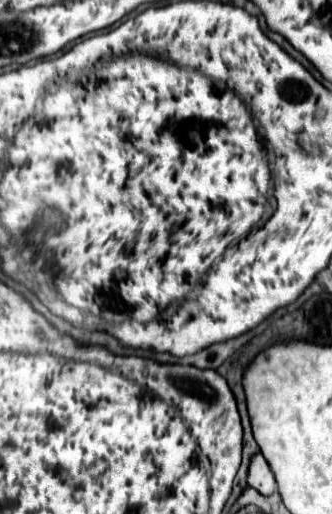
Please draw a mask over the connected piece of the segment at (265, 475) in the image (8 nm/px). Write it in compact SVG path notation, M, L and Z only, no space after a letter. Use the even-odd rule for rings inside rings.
M256 453L252 459L250 459L250 467L248 467L248 485L258 489L260 493L274 493L276 489L276 481L274 481L274 475L266 463L266 459Z

